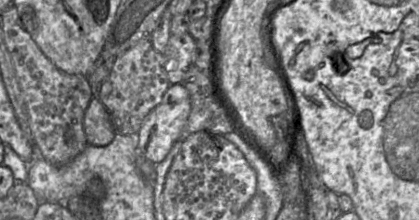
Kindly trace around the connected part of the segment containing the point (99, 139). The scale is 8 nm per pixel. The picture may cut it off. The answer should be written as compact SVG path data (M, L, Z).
M93 97L84 113L83 129L88 145L106 146L116 135L109 113L97 97Z

